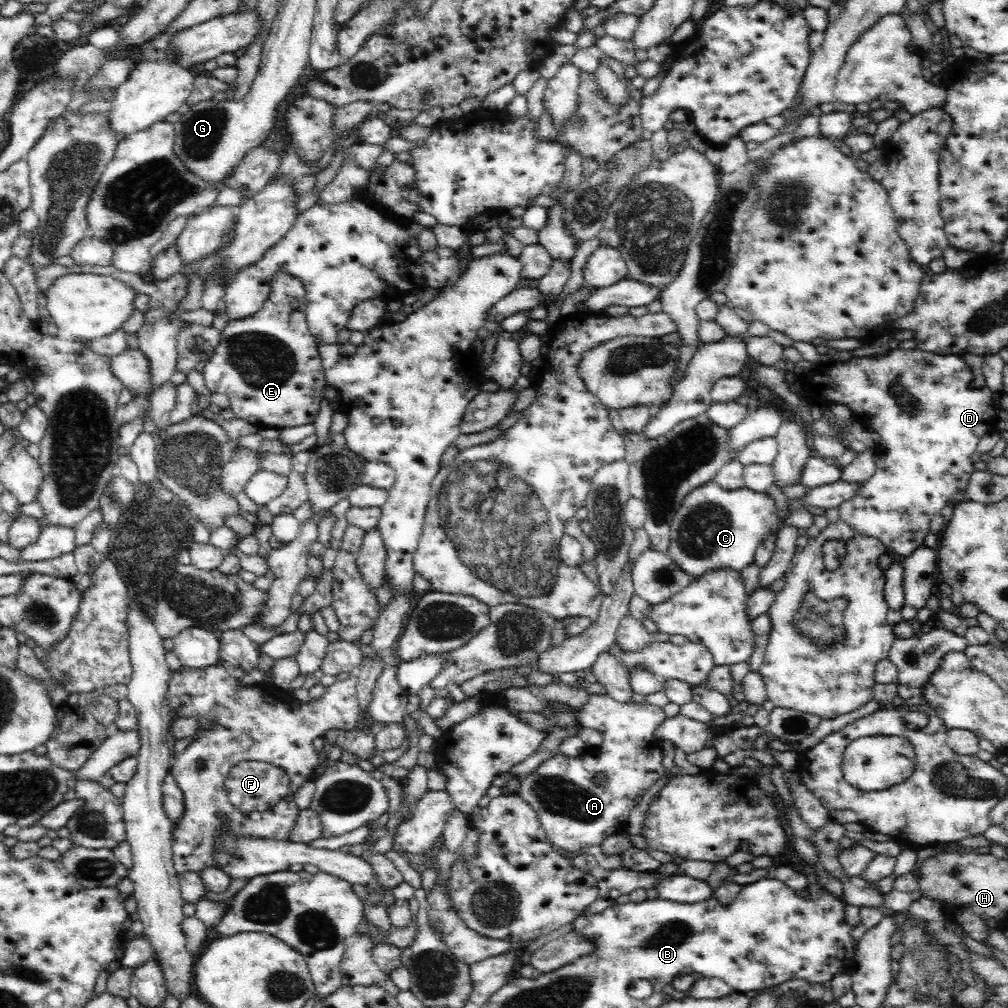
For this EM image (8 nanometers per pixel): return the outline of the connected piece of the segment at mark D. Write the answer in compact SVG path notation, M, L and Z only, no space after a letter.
M906 344L895 350L890 348L884 354L860 358L852 357L846 362L834 362L828 367L826 372L812 376L810 388L815 388L820 392L821 401L846 405L851 410L852 419L855 422L872 428L879 436L879 440L875 445L876 453L879 456L879 460L876 463L876 472L867 480L858 482L858 494L849 498L838 507L840 520L844 521L844 523L850 526L851 529L854 529L854 531L858 531L860 535L878 539L878 541L882 542L886 551L893 550L894 554L897 554L901 558L907 557L910 552L925 545L924 538L926 538L926 535L930 532L930 520L932 520L934 516L940 516L945 506L952 506L952 508L954 508L956 505L967 500L966 492L968 492L969 480L972 473L976 471L974 462L970 459L970 456L976 452L980 439L994 428L995 418L997 417L997 407L993 399L995 394L983 381L980 381L980 377L972 372L968 363L960 358L960 356L933 354L928 351L918 350L912 344Z

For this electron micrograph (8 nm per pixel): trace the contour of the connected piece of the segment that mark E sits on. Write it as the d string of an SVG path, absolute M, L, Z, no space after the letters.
M284 271L274 273L268 284L270 295L252 316L227 320L220 330L219 344L201 371L204 385L211 393L226 394L235 417L259 428L282 429L313 424L322 402L322 390L327 382L318 346L306 324L305 287L300 279Z

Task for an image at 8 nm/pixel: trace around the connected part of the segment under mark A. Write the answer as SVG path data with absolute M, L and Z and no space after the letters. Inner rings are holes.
M590 694L588 699L578 709L579 723L584 727L598 730L603 735L603 744L598 748L589 748L582 757L566 758L561 753L550 756L532 773L522 777L516 790L518 797L536 812L548 843L568 856L580 854L584 848L598 845L611 835L627 832L630 808L634 806L636 798L646 792L656 780L663 778L667 772L656 756L660 743L654 739L654 732L665 720L665 714L659 706L646 703L618 703L606 694ZM600 772L606 774L606 780L602 784L596 782L596 774Z

